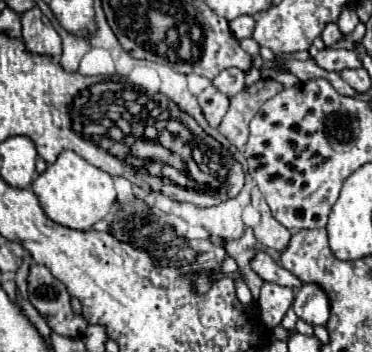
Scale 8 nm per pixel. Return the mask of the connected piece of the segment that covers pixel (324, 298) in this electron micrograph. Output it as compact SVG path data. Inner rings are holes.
M304 283L294 297L292 309L302 321L310 325L326 325L328 315L330 315L328 295L324 293L320 285Z

